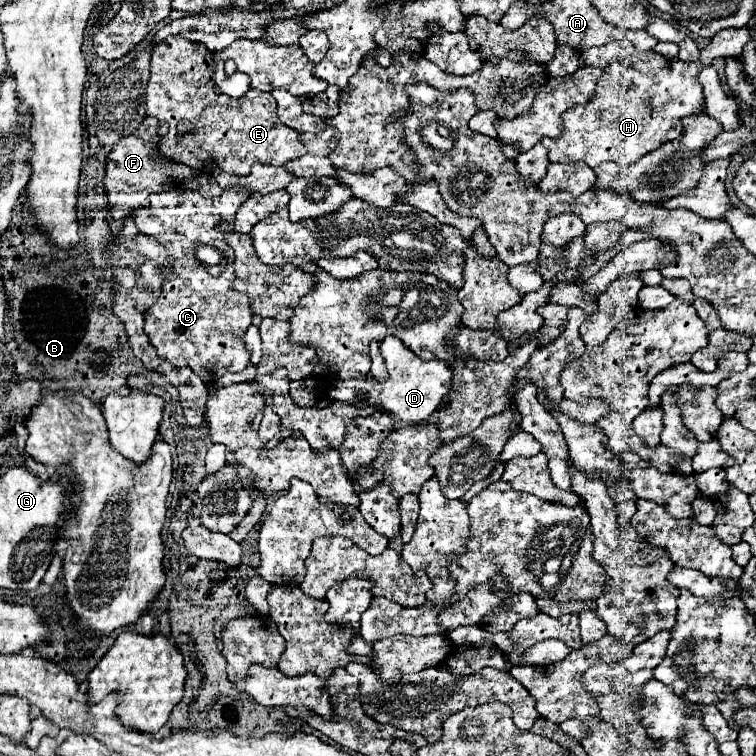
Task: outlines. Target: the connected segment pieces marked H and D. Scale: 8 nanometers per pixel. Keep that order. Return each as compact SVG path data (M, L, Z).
M748 26L742 30L722 30L722 34L716 34L710 44L700 50L700 58L696 62L672 60L672 64L654 74L638 72L630 60L612 60L604 68L590 102L574 106L562 114L562 134L558 138L540 140L548 150L550 162L570 164L582 160L590 168L610 160L618 164L632 164L644 154L660 148L662 142L678 138L678 134L682 134L680 120L694 114L694 110L704 110L702 86L696 80L700 70L710 66L712 60L722 54L726 54L726 58L740 56L748 40Z
M388 336L386 340L382 340L380 344L380 352L386 360L390 378L384 382L372 380L372 378L350 378L350 380L336 380L332 384L332 388L328 390L328 396L332 400L344 400L350 402L358 408L366 408L366 406L374 406L374 408L382 408L394 416L398 416L404 422L416 424L426 420L442 402L442 398L450 392L452 388L452 370L444 360L422 360L418 358L408 346L402 344L402 340Z

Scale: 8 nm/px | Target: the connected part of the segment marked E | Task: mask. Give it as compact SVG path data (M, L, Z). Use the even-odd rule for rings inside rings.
M168 36L154 48L146 86L146 114L170 124L170 132L158 144L162 156L194 168L218 166L236 176L246 176L256 162L282 166L306 152L300 134L278 120L278 108L270 92L250 90L238 100L218 96L210 78L210 50L182 36ZM180 120L190 120L196 128L182 140L176 138Z

